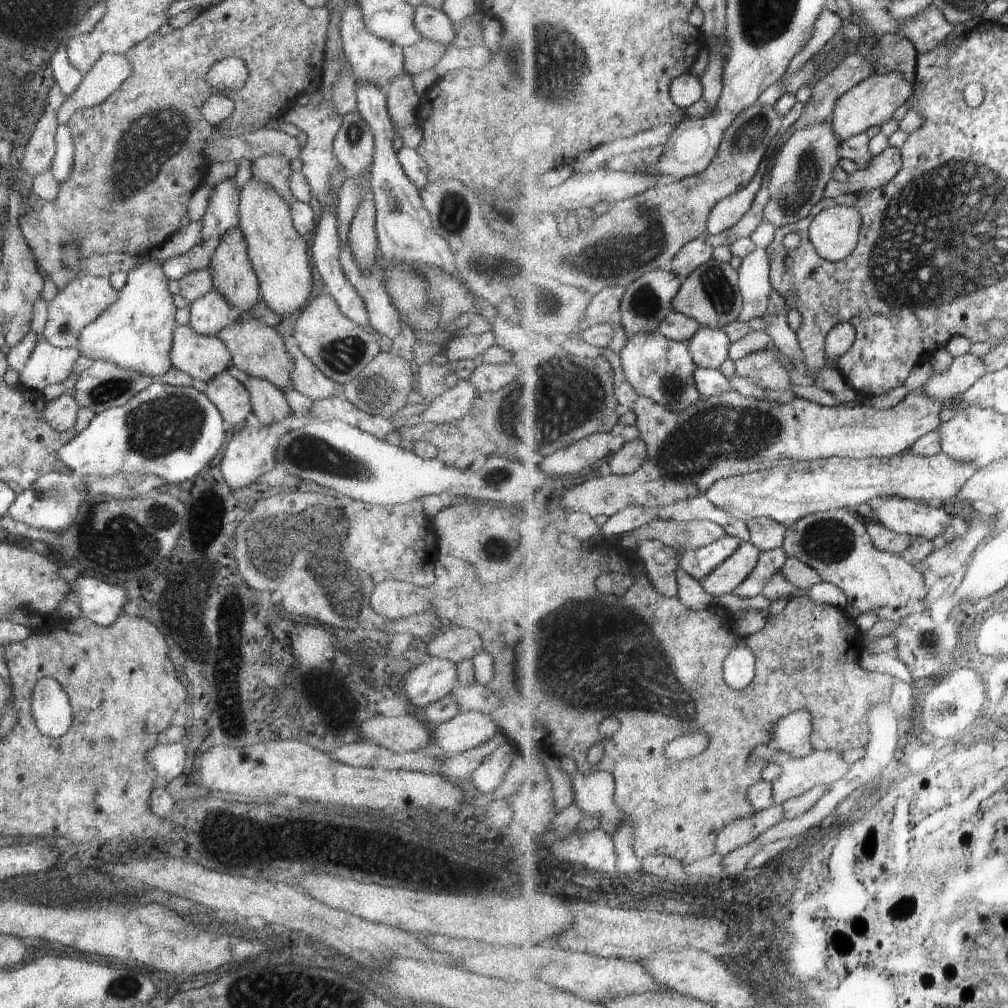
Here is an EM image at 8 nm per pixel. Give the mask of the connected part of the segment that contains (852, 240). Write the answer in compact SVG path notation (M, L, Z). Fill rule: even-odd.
M836 205L816 217L810 236L826 260L840 262L856 252L864 224L858 206Z

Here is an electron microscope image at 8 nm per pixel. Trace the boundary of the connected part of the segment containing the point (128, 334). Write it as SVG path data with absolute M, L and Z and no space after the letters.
M150 253L128 272L126 286L118 293L118 300L110 304L92 324L80 330L75 348L94 361L106 360L122 370L132 370L146 376L160 378L172 367L172 337L177 327L174 295L169 291L169 279L160 264L150 260Z

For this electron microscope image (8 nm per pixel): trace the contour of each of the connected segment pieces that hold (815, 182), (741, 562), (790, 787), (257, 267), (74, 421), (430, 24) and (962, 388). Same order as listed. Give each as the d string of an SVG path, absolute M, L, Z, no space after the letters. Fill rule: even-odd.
M814 124L812 128L790 128L774 140L764 162L774 164L766 175L770 178L770 200L765 215L776 228L796 224L808 218L816 204L824 200L834 170L842 162L842 139L833 124Z
M752 541L742 542L724 564L720 564L714 572L710 572L708 578L704 578L706 590L715 598L734 593L748 576L752 576L762 558L762 551Z
M772 748L768 752L770 752L768 758L776 760L782 766L780 778L771 782L774 804L776 805L786 804L790 799L799 797L813 788L826 786L825 784L834 784L834 782L842 780L848 774L848 770L850 770L850 764L844 758L844 754L842 752L834 752L834 750L830 750L830 752L826 752L826 750L818 752L816 750L810 756L806 756L806 758L794 758L788 752L784 752L784 750L778 752L778 750L772 750Z
M250 178L239 192L239 227L246 241L251 270L256 272L260 298L270 310L271 321L292 315L303 309L312 292L312 272L306 250L306 239L292 224L291 203L282 200L274 188L262 180Z
M62 394L58 398L47 401L42 418L56 432L64 432L81 426L78 418L80 406L72 395Z
M428 4L413 7L414 26L423 39L448 46L456 38L454 23L441 9L432 8Z
M969 352L955 358L950 372L935 374L925 386L926 392L932 394L932 398L951 404L954 398L962 396L975 386L980 378L990 373L985 358Z

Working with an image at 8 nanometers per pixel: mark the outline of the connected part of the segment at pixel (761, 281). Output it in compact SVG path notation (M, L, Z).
M757 248L743 259L741 272L741 288L745 296L745 310L739 316L740 322L752 322L755 318L764 317L770 308L770 296L774 292L772 284L772 261L767 249Z

